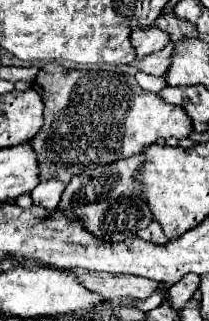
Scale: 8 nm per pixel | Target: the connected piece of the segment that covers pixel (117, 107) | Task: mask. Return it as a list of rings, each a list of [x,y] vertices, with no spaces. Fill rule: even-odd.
[[[45,64],[35,82],[31,84],[45,102],[45,126],[41,132],[31,140],[37,160],[39,160],[39,170],[41,170],[41,180],[61,180],[69,182],[73,176],[81,174],[83,170],[89,170],[91,166],[103,166],[111,164],[119,158],[129,158],[135,154],[141,154],[147,146],[155,144],[159,138],[187,138],[193,132],[191,118],[187,118],[187,112],[181,106],[171,106],[159,98],[159,94],[145,92],[133,74],[127,74],[117,68],[109,70],[59,70],[57,64]]]

